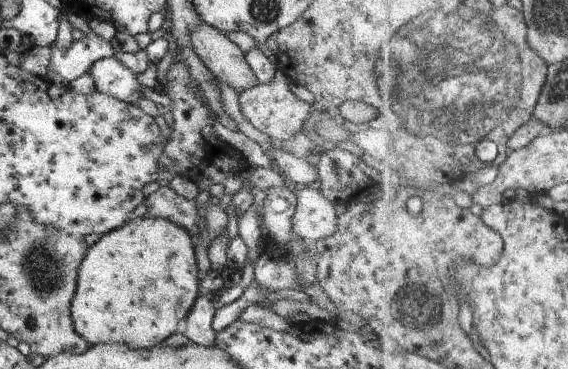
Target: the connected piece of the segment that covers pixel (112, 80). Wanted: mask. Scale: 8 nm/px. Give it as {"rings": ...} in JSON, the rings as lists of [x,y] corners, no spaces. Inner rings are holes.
{"rings":[[[114,56],[97,59],[87,73],[91,76],[95,89],[107,96],[132,104],[142,96],[137,91],[142,86],[137,83],[135,75]]]}

